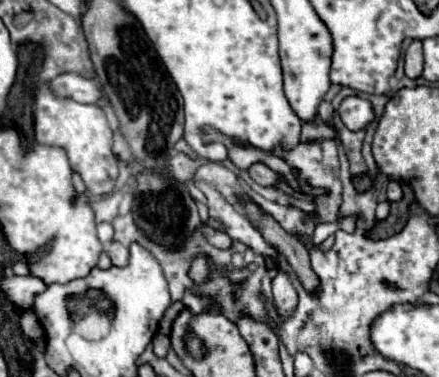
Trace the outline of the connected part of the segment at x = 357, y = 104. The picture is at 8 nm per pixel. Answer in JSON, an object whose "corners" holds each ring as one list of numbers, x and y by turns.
{"corners":[[345,97,341,109,339,109,339,115,341,115,341,121,351,129,351,131,359,131,359,129,365,129,373,119,375,119,375,113,373,113,373,105,369,99,363,99,363,97]]}

